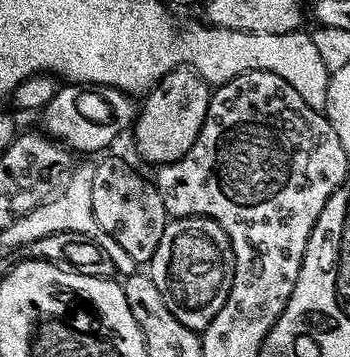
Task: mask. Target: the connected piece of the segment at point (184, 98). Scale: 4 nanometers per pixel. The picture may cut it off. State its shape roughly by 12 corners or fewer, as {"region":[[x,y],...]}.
{"region":[[179,66],[145,93],[132,133],[154,166],[188,154],[211,85]]}

